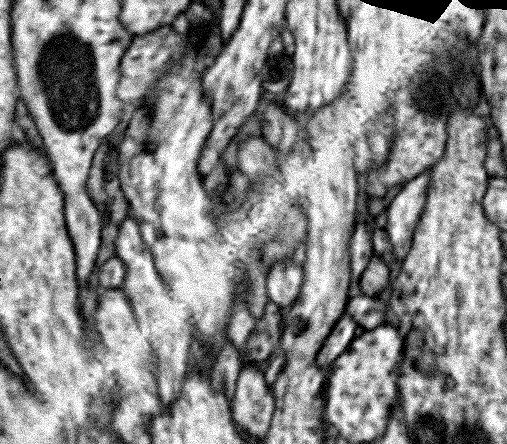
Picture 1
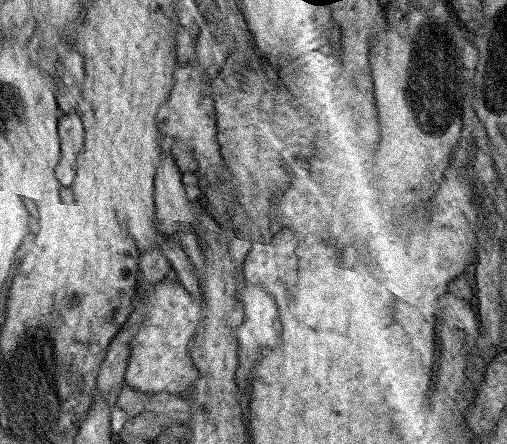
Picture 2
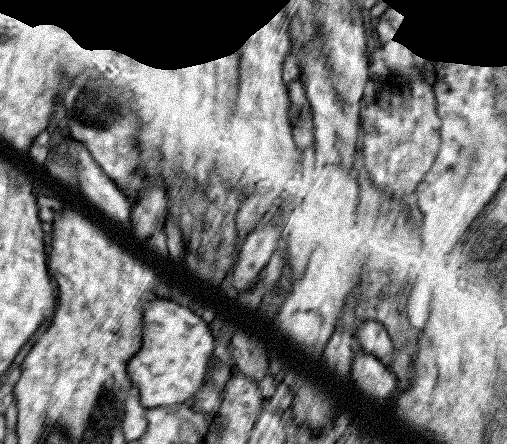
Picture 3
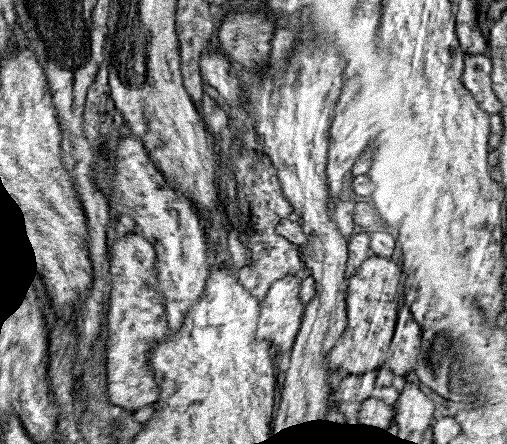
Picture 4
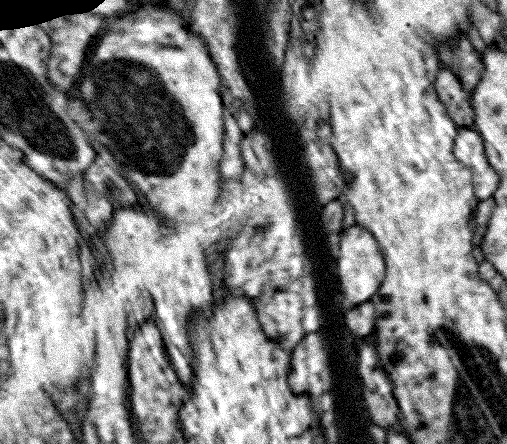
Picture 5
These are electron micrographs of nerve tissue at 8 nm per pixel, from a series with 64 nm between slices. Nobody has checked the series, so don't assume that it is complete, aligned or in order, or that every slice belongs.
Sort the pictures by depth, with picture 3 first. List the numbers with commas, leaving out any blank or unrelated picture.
3, 1, 4, 2, 5

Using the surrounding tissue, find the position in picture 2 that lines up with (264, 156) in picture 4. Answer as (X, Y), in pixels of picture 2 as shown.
(301, 159)

